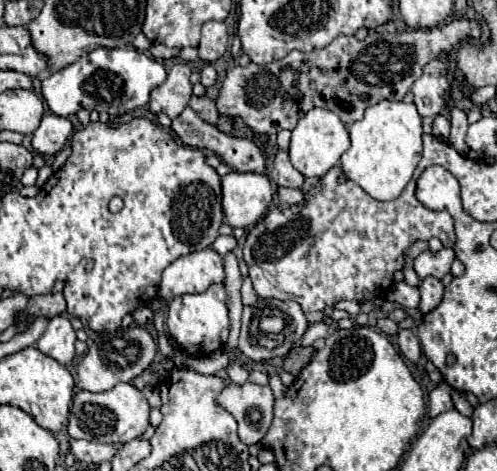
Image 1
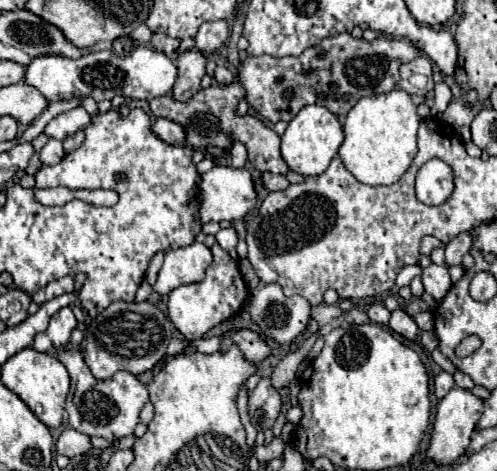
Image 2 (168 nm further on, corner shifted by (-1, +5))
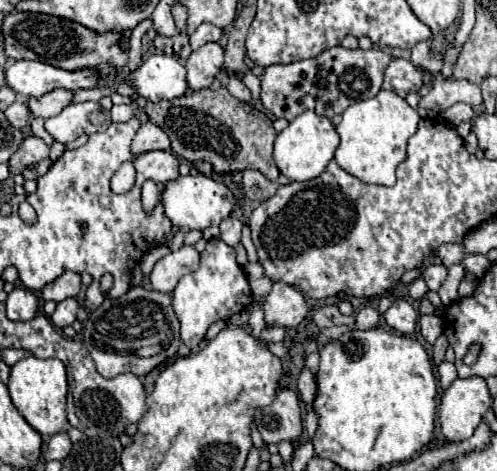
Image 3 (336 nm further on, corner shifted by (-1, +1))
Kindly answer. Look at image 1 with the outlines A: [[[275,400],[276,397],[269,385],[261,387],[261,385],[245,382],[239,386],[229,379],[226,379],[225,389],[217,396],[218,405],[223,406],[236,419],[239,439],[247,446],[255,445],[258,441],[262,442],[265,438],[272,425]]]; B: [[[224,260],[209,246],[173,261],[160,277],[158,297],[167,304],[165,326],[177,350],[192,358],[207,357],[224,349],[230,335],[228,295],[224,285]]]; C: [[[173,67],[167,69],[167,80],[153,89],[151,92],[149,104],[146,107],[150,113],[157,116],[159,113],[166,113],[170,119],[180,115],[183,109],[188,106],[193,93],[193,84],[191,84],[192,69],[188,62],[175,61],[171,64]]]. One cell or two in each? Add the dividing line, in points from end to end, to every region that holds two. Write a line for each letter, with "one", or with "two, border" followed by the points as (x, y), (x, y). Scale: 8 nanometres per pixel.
A: one
B: two, border (223, 282), (215, 282), (203, 292), (179, 294), (167, 304)
C: one

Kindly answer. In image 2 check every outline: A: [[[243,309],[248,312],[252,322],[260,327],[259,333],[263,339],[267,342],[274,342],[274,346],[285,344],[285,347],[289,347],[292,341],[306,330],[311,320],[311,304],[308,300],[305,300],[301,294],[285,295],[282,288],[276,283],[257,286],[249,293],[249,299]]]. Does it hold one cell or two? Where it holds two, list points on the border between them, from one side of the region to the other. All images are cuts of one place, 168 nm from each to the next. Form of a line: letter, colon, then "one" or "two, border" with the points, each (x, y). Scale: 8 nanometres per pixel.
A: one

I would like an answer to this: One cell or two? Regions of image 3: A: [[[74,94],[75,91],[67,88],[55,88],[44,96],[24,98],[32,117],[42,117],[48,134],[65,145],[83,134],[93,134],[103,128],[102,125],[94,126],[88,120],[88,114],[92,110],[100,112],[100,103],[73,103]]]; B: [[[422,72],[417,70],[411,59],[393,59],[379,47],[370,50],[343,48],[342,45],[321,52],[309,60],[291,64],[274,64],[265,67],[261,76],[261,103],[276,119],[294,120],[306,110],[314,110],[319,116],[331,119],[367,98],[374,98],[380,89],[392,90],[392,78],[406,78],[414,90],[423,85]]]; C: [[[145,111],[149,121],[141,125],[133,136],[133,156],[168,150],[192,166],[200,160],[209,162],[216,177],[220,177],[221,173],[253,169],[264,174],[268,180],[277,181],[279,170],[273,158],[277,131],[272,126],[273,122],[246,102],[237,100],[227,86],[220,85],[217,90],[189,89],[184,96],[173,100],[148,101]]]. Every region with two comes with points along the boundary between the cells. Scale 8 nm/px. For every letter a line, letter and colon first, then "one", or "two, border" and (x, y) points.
A: two, border (73, 103), (66, 105), (56, 115), (44, 119)
B: two, border (393, 59), (383, 71), (381, 88)
C: two, border (149, 121), (159, 126), (167, 135), (171, 150)

